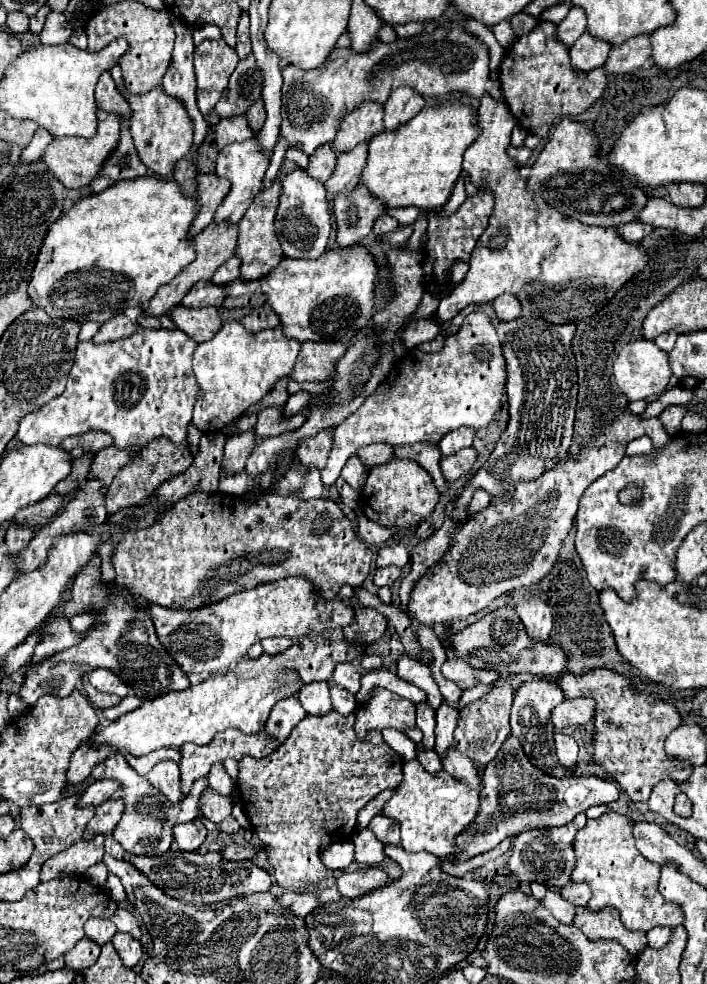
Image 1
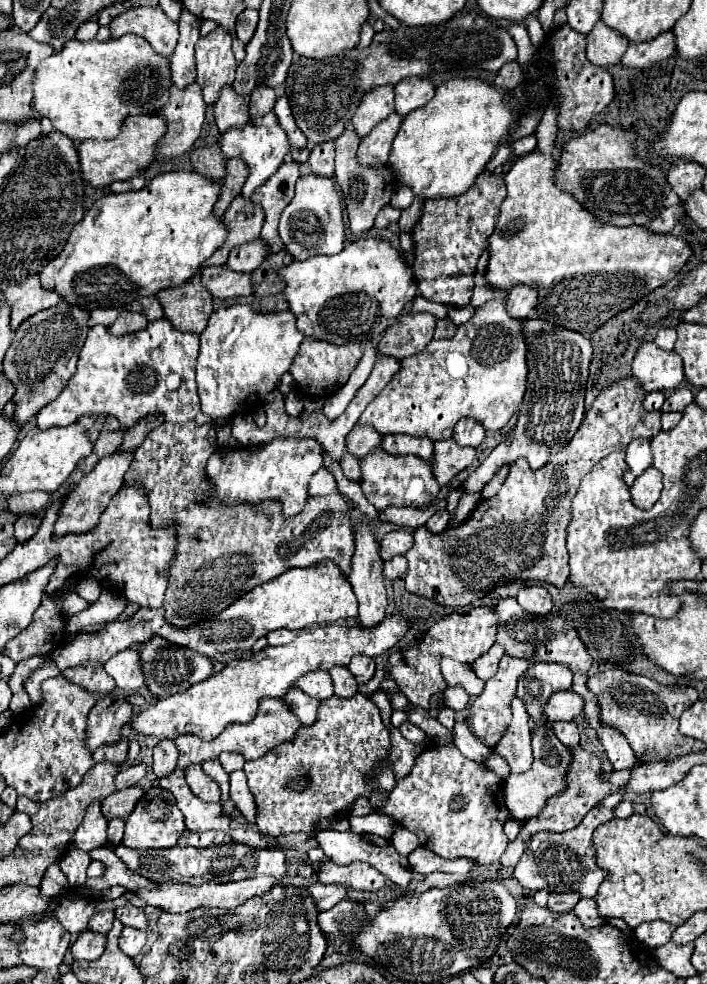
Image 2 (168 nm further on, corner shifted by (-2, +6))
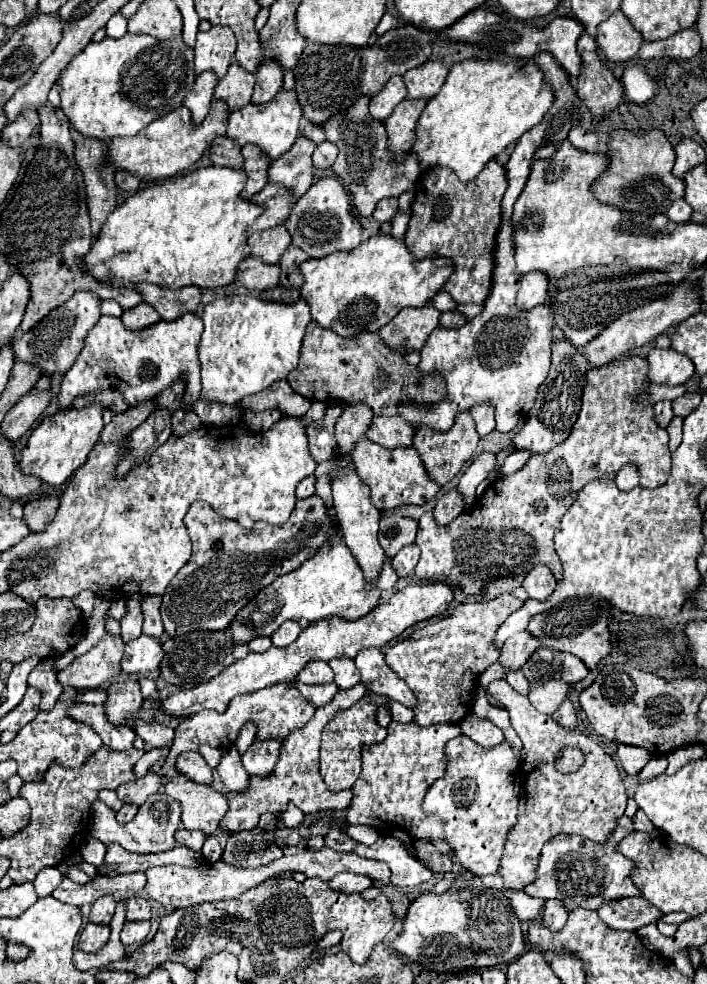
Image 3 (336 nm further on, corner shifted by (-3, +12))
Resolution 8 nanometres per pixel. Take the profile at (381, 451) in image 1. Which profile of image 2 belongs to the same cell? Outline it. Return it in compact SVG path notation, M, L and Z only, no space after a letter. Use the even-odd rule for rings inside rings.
M354 426L346 438L346 446L348 452L364 458L368 452L380 448L382 444L382 436L376 430L370 430L370 426Z

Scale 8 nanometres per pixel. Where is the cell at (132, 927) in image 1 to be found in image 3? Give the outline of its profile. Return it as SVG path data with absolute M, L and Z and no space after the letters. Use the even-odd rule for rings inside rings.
M129 896L125 900L125 912L127 920L149 920L151 918L149 900L145 900L143 896Z

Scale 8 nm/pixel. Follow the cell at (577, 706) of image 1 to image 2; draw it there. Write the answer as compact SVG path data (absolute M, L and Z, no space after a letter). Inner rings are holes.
M560 690L558 694L550 696L550 702L546 704L546 716L552 722L558 720L574 720L584 710L584 698L578 696L574 690Z

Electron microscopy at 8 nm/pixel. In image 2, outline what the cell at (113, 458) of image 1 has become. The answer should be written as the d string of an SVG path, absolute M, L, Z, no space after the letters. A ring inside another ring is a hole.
M150 418L138 422L138 426L132 426L130 430L124 432L124 440L122 440L122 446L118 448L118 452L122 452L122 454L124 454L124 452L134 452L134 450L144 442L144 438L146 438L146 434L148 434L148 426L146 426L148 420L150 420Z

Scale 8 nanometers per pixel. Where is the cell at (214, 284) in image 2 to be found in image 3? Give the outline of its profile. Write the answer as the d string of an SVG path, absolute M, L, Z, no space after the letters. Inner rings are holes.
M249 256L243 264L239 264L237 280L247 290L269 290L279 284L279 274L279 264L265 264L261 258Z

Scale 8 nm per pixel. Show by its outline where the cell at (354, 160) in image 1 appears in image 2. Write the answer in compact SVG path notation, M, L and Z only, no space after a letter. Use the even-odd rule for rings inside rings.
M390 114L384 118L378 126L372 128L372 132L360 140L358 146L358 162L362 166L384 166L390 154L390 142L394 140L394 134L398 132L398 126L402 122L402 116Z

